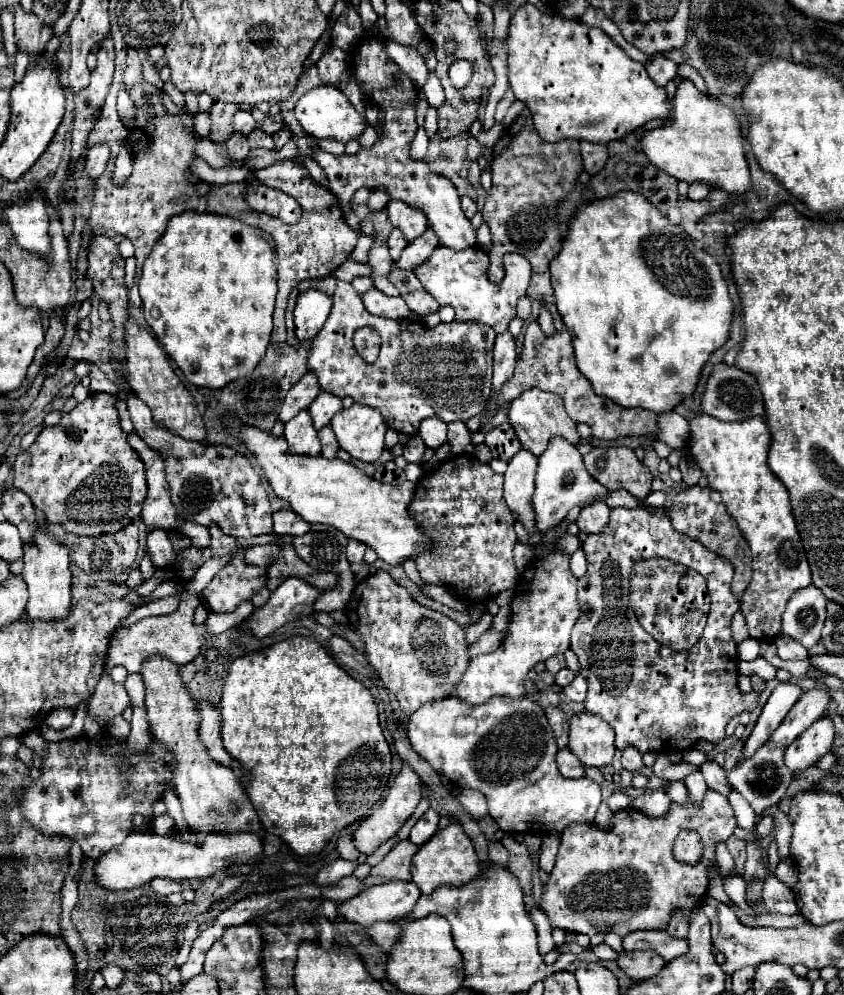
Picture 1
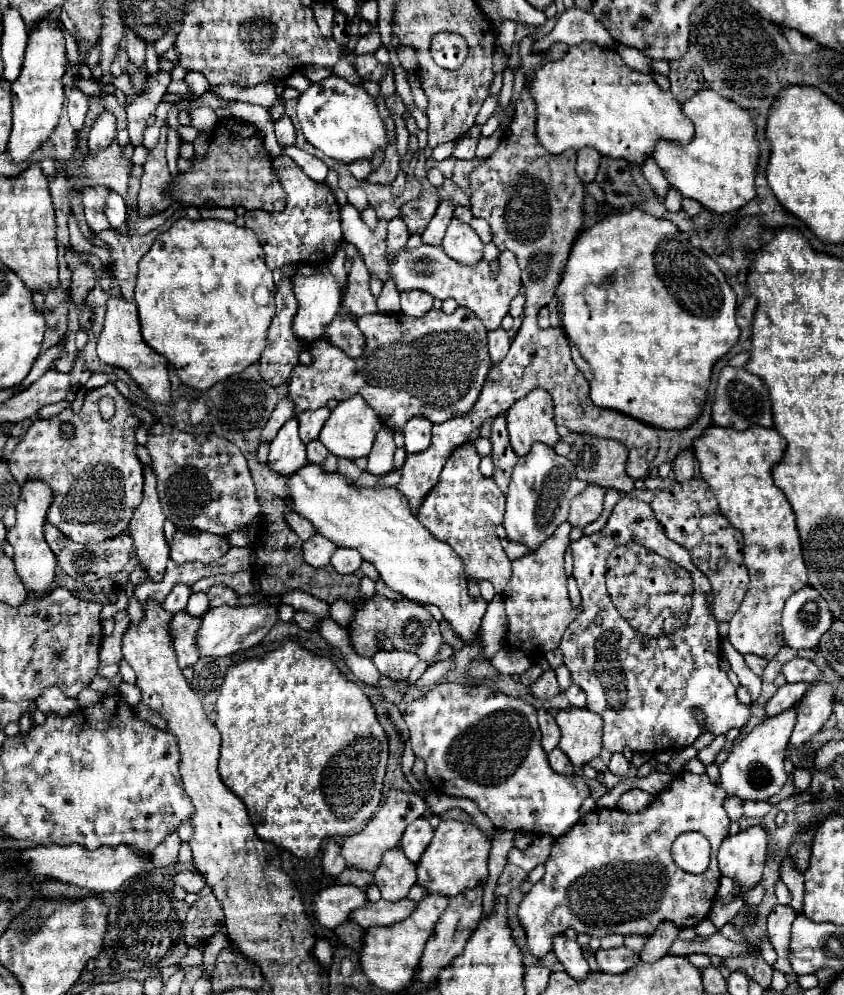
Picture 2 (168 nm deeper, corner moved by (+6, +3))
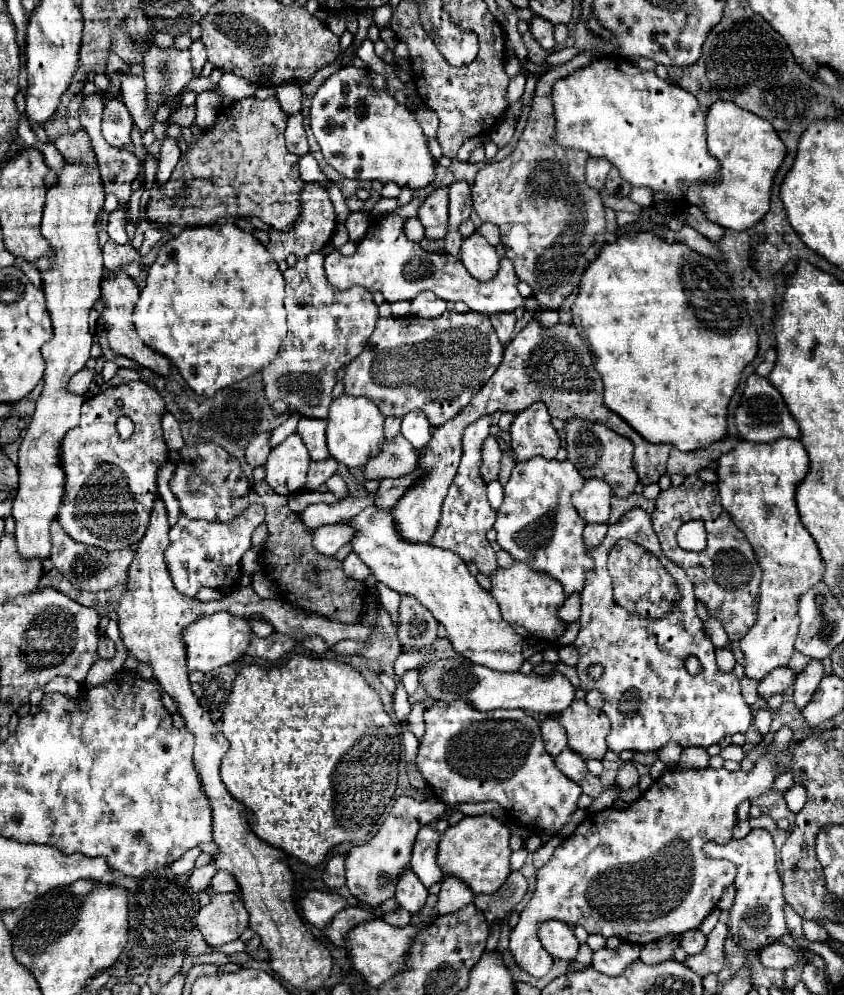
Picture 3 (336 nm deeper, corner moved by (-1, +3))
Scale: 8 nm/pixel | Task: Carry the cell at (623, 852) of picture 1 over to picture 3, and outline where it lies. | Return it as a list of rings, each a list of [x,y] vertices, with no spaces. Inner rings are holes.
[[[781,728],[781,730],[775,734],[775,740],[773,740],[771,748],[767,750],[767,754],[755,764],[755,768],[753,768],[751,772],[743,772],[743,770],[739,770],[739,772],[729,772],[727,768],[721,768],[721,770],[713,770],[713,768],[705,768],[705,770],[685,770],[685,768],[681,768],[681,766],[675,764],[675,766],[669,766],[669,768],[653,782],[653,786],[651,786],[647,792],[643,792],[635,802],[631,802],[627,808],[623,808],[623,810],[621,810],[621,808],[605,808],[605,810],[601,810],[601,812],[591,812],[591,814],[577,826],[577,830],[575,830],[573,836],[561,840],[561,844],[555,848],[555,852],[553,852],[553,856],[549,858],[549,862],[545,862],[545,864],[537,870],[537,888],[535,888],[535,894],[533,894],[531,902],[527,904],[527,908],[523,910],[517,928],[511,932],[509,950],[511,950],[511,954],[513,954],[515,964],[517,964],[521,970],[525,970],[527,974],[533,972],[531,976],[535,976],[535,978],[543,978],[543,976],[551,970],[551,956],[543,950],[543,946],[541,946],[541,942],[539,942],[539,936],[537,936],[537,926],[539,926],[543,920],[551,920],[551,918],[559,918],[559,920],[563,918],[563,922],[569,924],[569,926],[583,924],[583,928],[585,928],[589,934],[601,934],[603,938],[617,936],[617,938],[621,938],[621,940],[625,940],[625,942],[629,942],[629,944],[639,944],[639,946],[643,946],[643,944],[647,944],[647,942],[655,942],[655,940],[665,938],[665,936],[679,936],[679,934],[683,934],[683,932],[687,932],[687,930],[697,930],[699,924],[703,922],[703,918],[711,912],[711,908],[715,908],[715,904],[717,904],[717,900],[721,898],[723,890],[725,890],[729,884],[733,884],[733,880],[735,880],[735,866],[733,866],[731,862],[727,862],[727,860],[711,860],[709,856],[705,856],[705,854],[701,852],[701,848],[703,848],[703,844],[707,844],[707,842],[717,842],[717,844],[729,842],[729,840],[731,840],[731,830],[733,830],[733,826],[737,823],[737,806],[739,806],[743,800],[753,800],[753,798],[757,798],[757,796],[763,796],[763,794],[769,794],[769,792],[771,792],[771,786],[773,786],[773,780],[775,780],[775,766],[777,766],[775,756],[777,756],[779,752],[783,752],[783,750],[791,744],[791,738],[793,738],[793,732],[791,732],[789,728]]]

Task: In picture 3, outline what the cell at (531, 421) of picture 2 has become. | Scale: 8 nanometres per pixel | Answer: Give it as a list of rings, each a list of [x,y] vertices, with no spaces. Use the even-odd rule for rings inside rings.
[[[535,402],[531,408],[515,416],[511,424],[511,446],[519,462],[527,462],[535,456],[553,460],[561,440],[551,426],[551,416],[543,402]]]

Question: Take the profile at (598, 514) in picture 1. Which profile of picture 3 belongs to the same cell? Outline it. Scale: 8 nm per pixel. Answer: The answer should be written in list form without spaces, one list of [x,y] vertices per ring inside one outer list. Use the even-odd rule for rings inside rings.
[[[599,478],[585,480],[585,486],[571,496],[571,502],[581,518],[589,524],[605,524],[609,518],[609,504],[611,504],[611,486]]]

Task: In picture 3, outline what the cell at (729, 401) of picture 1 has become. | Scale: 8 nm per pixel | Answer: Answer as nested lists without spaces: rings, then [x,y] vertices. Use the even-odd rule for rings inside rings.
[[[751,374],[747,378],[741,406],[735,412],[735,424],[737,424],[737,430],[739,430],[741,438],[751,440],[751,442],[767,442],[769,444],[769,442],[775,442],[779,438],[797,440],[799,434],[801,434],[799,424],[791,416],[783,396],[777,394],[777,388],[767,378],[761,378],[759,374]]]

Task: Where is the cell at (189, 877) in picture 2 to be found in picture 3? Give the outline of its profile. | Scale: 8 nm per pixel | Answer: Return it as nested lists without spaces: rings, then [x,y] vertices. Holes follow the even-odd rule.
[[[217,872],[215,878],[211,880],[211,888],[215,892],[239,892],[239,886],[233,878],[233,874],[227,874],[227,872]]]

